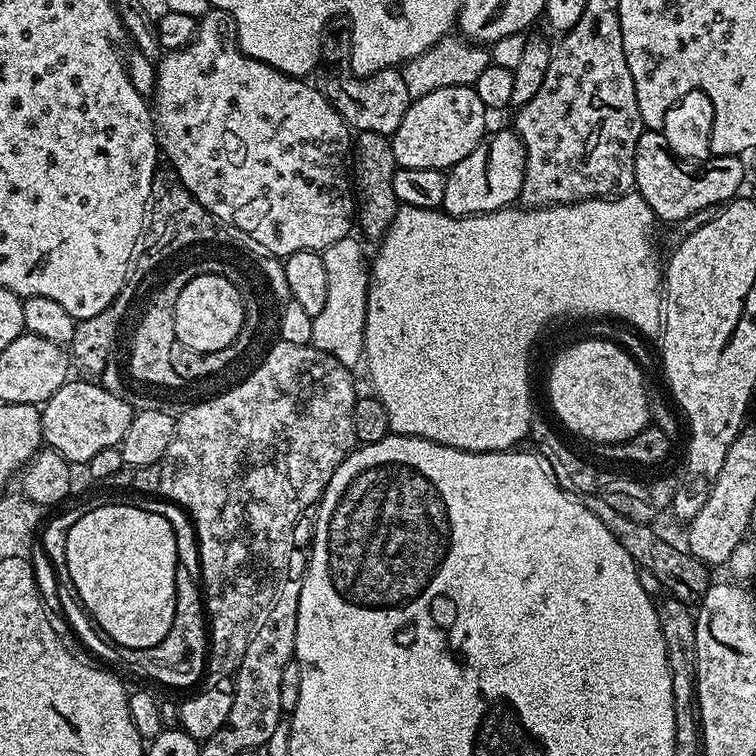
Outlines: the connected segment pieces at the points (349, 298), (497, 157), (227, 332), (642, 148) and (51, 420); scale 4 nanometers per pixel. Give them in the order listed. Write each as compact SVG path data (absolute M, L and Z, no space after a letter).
M351 235L343 236L329 248L323 249L322 255L326 262L326 303L324 309L312 318L311 345L338 358L342 366L355 369L364 358L370 264L366 256L364 260L363 246L352 239Z
M512 130L491 136L492 133L473 152L466 154L462 162L447 169L443 211L452 216L474 216L481 212L496 212L519 201L526 166L524 143Z
M203 273L190 282L186 282L182 294L178 294L178 302L174 307L172 330L176 333L176 343L190 346L190 350L213 352L230 346L237 338L244 324L244 304L238 290L226 278L216 273Z
M645 130L638 138L634 158L635 191L657 218L675 222L698 210L716 208L731 201L744 180L744 162L738 156L710 155L706 160L697 161L680 159L672 154L663 131Z
M83 378L69 379L42 406L40 425L44 431L43 443L62 454L73 466L87 465L94 454L117 447L126 430L130 430L134 408L102 385Z

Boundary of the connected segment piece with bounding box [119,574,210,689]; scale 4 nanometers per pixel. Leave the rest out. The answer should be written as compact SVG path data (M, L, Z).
M180 574L174 580L174 611L170 634L164 636L161 644L151 646L124 646L119 649L120 656L128 664L133 664L140 672L145 672L152 680L160 684L169 684L172 688L188 688L201 683L206 672L206 657L210 629L206 623L206 601L202 588L197 581L186 574Z

